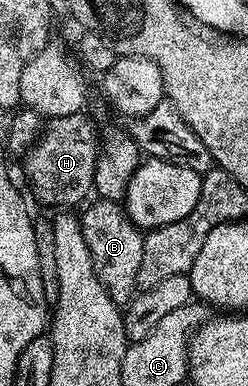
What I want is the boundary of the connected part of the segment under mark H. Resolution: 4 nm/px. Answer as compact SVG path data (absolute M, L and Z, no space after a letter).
M79 113L48 119L36 142L23 155L25 178L34 196L45 206L77 208L90 197L99 153L99 130L97 134L92 120L85 117Z

